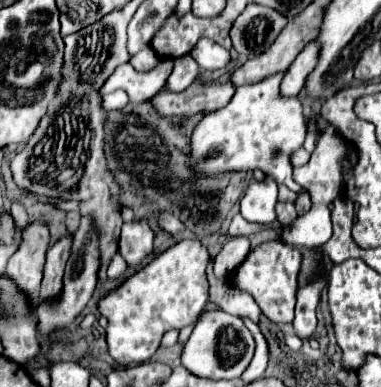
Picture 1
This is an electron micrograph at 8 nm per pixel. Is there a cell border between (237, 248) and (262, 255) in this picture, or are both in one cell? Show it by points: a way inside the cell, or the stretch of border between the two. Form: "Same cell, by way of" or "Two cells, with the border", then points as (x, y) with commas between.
Two cells, with the border (231, 278), (232, 273), (237, 268), (239, 268), (239, 266), (241, 266), (241, 264), (247, 259), (249, 252), (252, 250)

